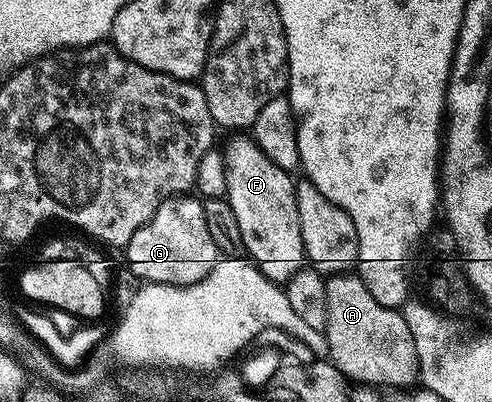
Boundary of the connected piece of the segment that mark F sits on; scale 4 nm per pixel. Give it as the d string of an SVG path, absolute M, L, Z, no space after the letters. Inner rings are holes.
M242 137L231 138L234 140L224 147L228 173L225 200L230 203L240 225L245 254L262 270L264 277L285 285L303 269L306 254L300 237L300 213L296 209L296 179L271 162L253 138L238 138Z

